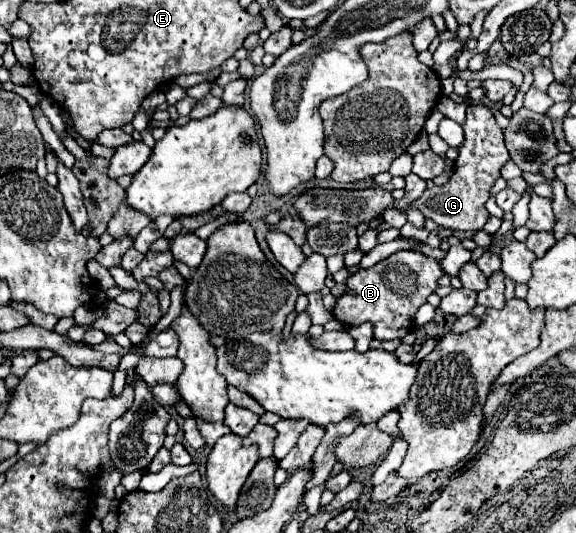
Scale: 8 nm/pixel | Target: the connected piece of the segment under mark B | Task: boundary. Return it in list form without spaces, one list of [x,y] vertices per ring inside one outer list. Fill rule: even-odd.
[[[397,251],[369,269],[361,269],[347,279],[347,291],[337,299],[333,309],[335,319],[347,327],[357,327],[365,321],[373,323],[375,339],[403,339],[413,329],[417,309],[437,289],[437,279],[443,275],[439,261],[425,257],[419,251]]]

